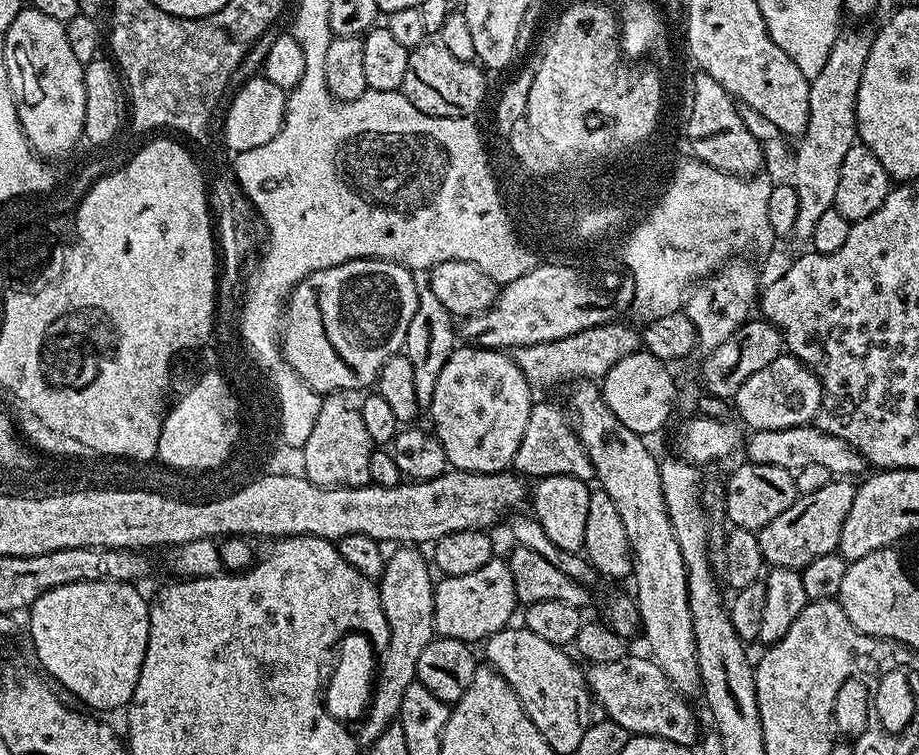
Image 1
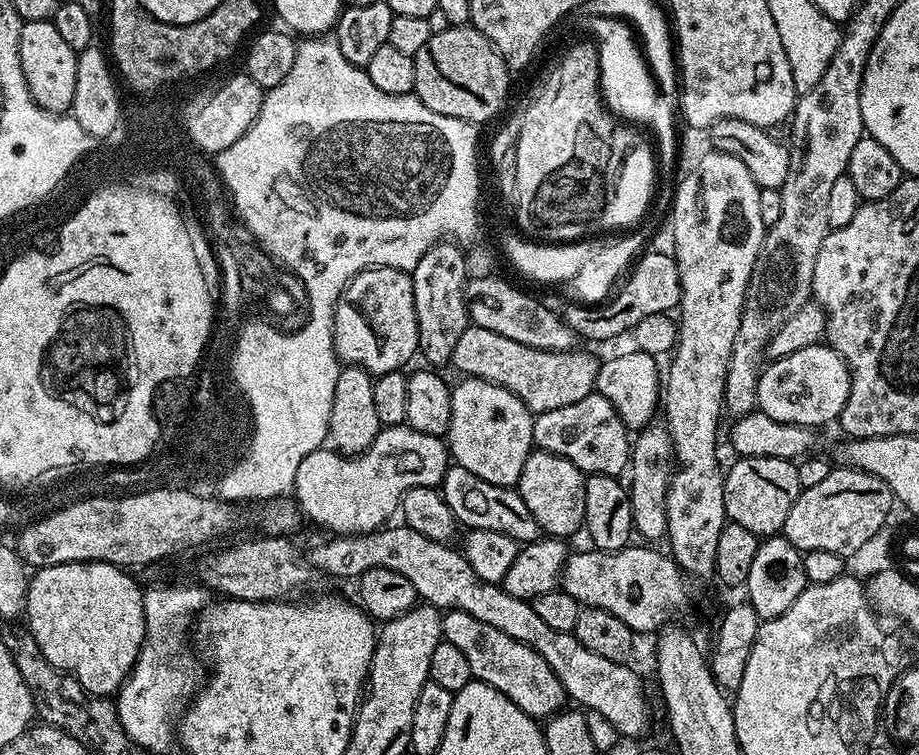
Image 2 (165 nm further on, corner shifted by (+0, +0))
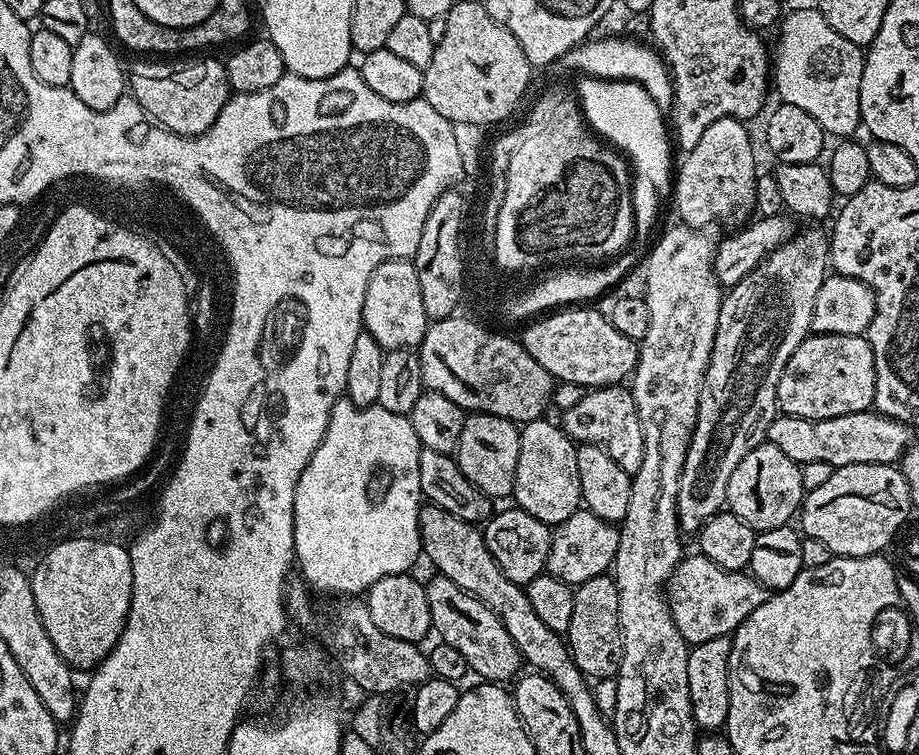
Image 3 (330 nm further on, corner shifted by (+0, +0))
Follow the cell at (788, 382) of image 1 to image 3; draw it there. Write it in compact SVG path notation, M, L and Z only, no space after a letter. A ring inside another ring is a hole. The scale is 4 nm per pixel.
M810 334L790 354L790 362L786 362L782 378L778 378L776 403L783 415L825 420L869 411L875 393L874 350L870 350L867 335Z

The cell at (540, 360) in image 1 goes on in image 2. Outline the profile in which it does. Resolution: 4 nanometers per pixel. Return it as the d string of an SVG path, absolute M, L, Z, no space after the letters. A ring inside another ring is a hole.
M469 326L454 346L451 367L460 371L461 377L477 376L480 380L494 382L509 388L534 414L546 410L558 410L558 406L570 406L582 402L596 387L601 361L588 352L547 352L529 344L514 342L514 338L502 338L494 330Z

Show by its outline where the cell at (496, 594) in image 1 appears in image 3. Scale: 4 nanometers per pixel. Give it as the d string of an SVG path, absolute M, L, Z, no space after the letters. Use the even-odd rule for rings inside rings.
M581 510L570 514L566 522L552 528L547 575L573 586L590 578L605 575L611 569L614 558L618 554L619 537L620 529L617 525L607 524L605 520L590 511Z

